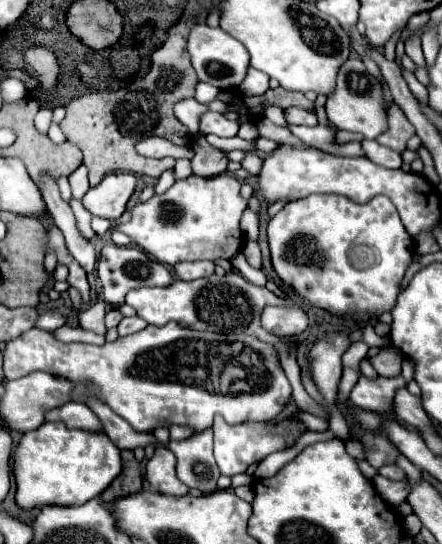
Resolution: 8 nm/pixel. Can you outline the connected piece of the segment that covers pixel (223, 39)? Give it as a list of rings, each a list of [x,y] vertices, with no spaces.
[[[200,23],[200,25],[194,25],[190,29],[190,35],[188,35],[188,55],[190,55],[190,61],[192,61],[192,67],[198,75],[198,81],[204,81],[204,83],[210,83],[222,91],[226,89],[236,89],[244,75],[246,75],[246,69],[248,69],[248,51],[246,47],[230,37],[228,33],[224,33],[220,27],[212,29],[208,27],[206,23]]]

